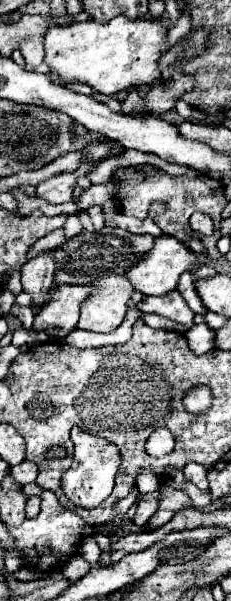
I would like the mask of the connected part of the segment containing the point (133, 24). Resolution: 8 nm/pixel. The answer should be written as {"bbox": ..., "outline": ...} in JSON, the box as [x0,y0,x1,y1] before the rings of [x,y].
{"bbox":[45,16,171,94],"outline":[[[115,16],[111,22],[75,22],[71,26],[63,28],[51,28],[45,36],[45,64],[51,64],[51,72],[57,72],[65,82],[81,82],[89,84],[101,94],[115,94],[115,92],[125,92],[135,86],[149,86],[157,80],[161,80],[161,70],[159,70],[159,60],[161,56],[171,48],[167,42],[167,26],[163,24],[161,18],[137,18],[131,20],[127,16]]]}

